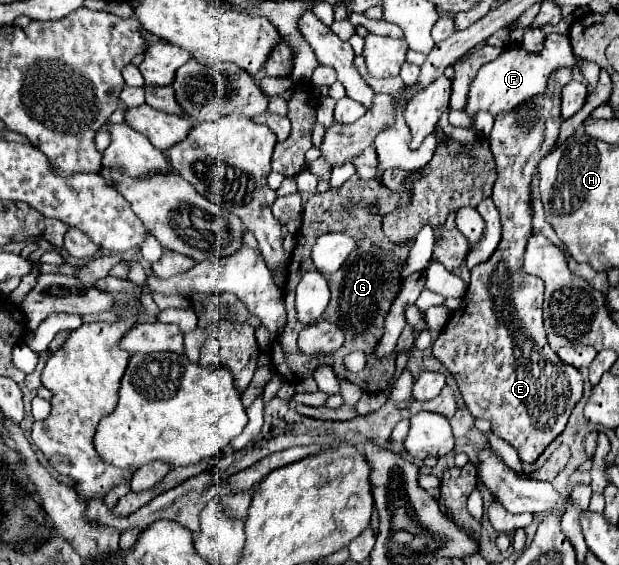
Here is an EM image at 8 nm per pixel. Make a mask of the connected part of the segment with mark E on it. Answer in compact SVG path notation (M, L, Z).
M560 67L556 69L550 77L548 77L548 85L546 85L546 91L542 95L536 95L532 99L528 99L526 103L518 105L514 111L508 111L508 113L502 113L496 117L494 121L494 127L490 131L490 149L494 153L494 159L496 159L496 167L500 171L500 179L496 179L496 187L494 187L494 193L492 193L492 201L496 205L496 209L500 211L500 219L502 219L502 227L504 227L504 235L502 235L502 241L500 241L500 247L494 251L492 259L488 259L488 263L480 263L472 269L472 281L468 285L468 291L466 295L462 297L462 305L450 315L446 327L440 331L436 343L434 343L434 357L452 373L452 377L456 379L456 385L462 393L462 399L466 403L466 409L472 413L472 417L482 417L482 419L488 419L490 425L492 425L492 431L504 439L506 443L510 443L516 451L518 451L518 457L524 461L524 463L534 463L542 453L544 449L564 431L566 423L568 423L568 417L574 409L574 405L580 401L582 397L582 375L576 367L564 363L554 349L550 349L548 345L548 337L546 337L546 331L544 331L544 323L542 323L542 299L544 299L544 283L540 283L540 279L528 275L524 269L522 269L522 257L524 257L524 243L528 241L528 235L532 233L532 179L534 175L538 173L538 163L544 155L548 155L554 145L556 145L556 139L558 139L558 129L560 129L560 123L562 123L562 117L560 117L560 91L564 87L564 83L568 83L572 79L572 69L568 67Z

